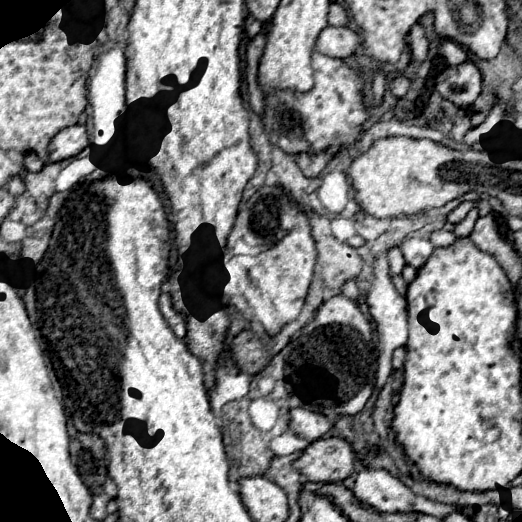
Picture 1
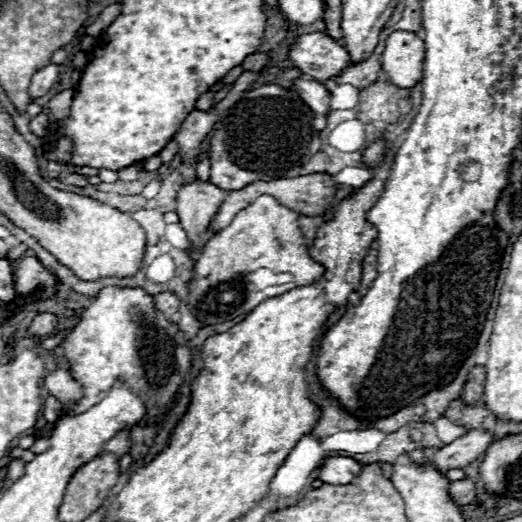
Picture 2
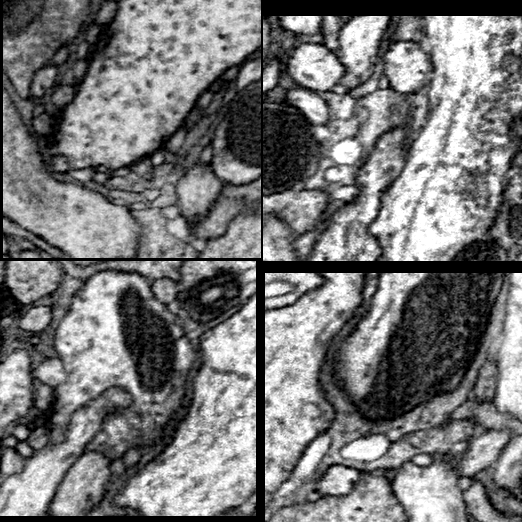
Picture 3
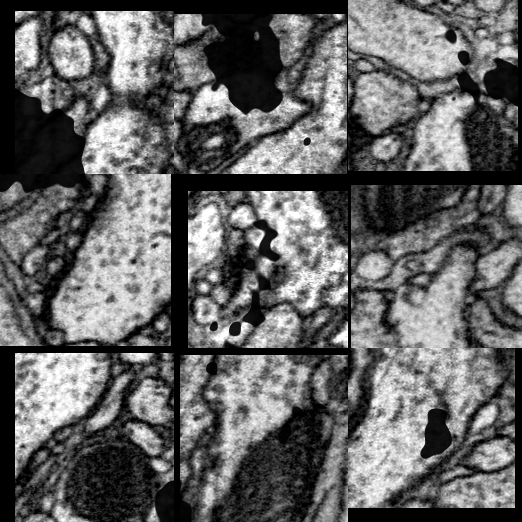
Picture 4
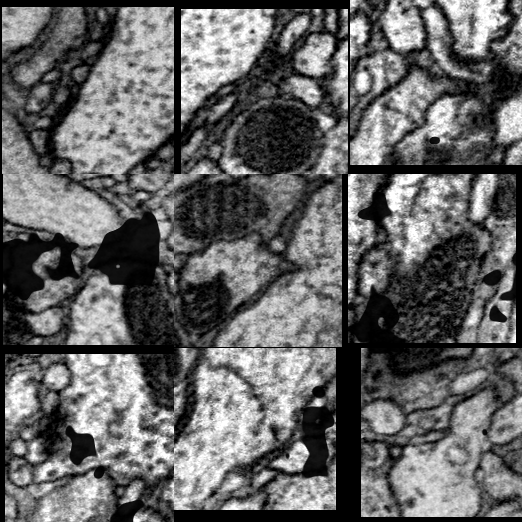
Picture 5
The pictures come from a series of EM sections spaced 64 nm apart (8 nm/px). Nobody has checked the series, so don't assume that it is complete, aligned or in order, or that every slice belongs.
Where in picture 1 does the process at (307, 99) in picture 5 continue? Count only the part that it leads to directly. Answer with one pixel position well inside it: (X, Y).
(310, 425)

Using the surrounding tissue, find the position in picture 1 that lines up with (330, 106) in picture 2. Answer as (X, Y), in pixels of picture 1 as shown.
(298, 427)

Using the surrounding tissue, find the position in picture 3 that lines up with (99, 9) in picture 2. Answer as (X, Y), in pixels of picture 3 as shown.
(102, 5)

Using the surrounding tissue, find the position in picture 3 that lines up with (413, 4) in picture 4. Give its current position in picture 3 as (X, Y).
(72, 178)

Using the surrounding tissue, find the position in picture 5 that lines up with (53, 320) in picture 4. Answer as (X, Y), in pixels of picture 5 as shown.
(58, 155)

